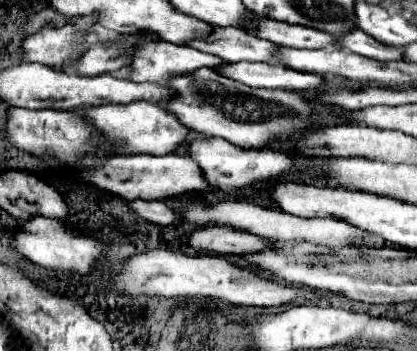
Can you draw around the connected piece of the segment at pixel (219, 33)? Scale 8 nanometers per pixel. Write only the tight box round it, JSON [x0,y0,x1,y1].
[186,27,278,63]

